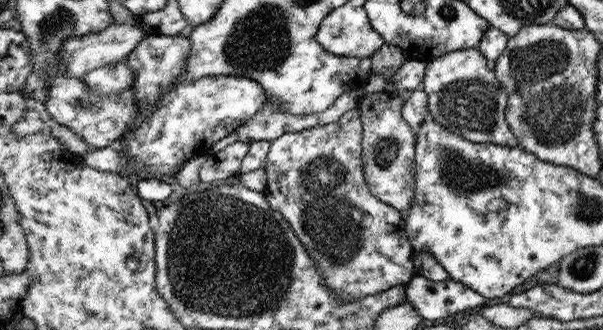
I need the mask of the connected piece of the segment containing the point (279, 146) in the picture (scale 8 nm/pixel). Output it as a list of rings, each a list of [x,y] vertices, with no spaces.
[[[357,109],[348,110],[337,122],[313,126],[304,130],[281,134],[280,138],[270,141],[270,148],[267,150],[263,171],[265,174],[264,195],[268,199],[269,206],[286,220],[292,228],[292,233],[298,236],[298,242],[306,246],[306,252],[314,263],[315,269],[321,274],[321,282],[341,300],[341,302],[352,302],[363,296],[376,294],[383,290],[398,286],[407,282],[415,273],[413,268],[414,252],[408,242],[405,230],[403,229],[403,218],[392,206],[388,206],[375,196],[370,194],[364,180],[362,180],[362,162],[360,162],[360,112]]]

